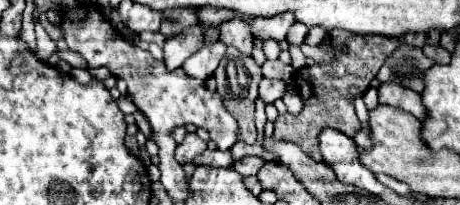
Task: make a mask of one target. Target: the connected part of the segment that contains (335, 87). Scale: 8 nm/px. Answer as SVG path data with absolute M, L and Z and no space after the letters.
M331 30L329 36L333 36L333 46L337 50L335 58L329 64L315 64L315 66L303 66L295 72L295 88L303 100L303 110L299 114L285 114L275 120L275 138L289 140L301 146L305 154L309 154L313 160L321 162L319 146L317 146L317 134L323 128L337 128L343 134L355 136L359 132L359 118L353 108L353 98L361 96L379 68L383 66L385 58L393 52L395 44L399 40L385 38L385 36L361 36L361 34L349 34L347 30Z

